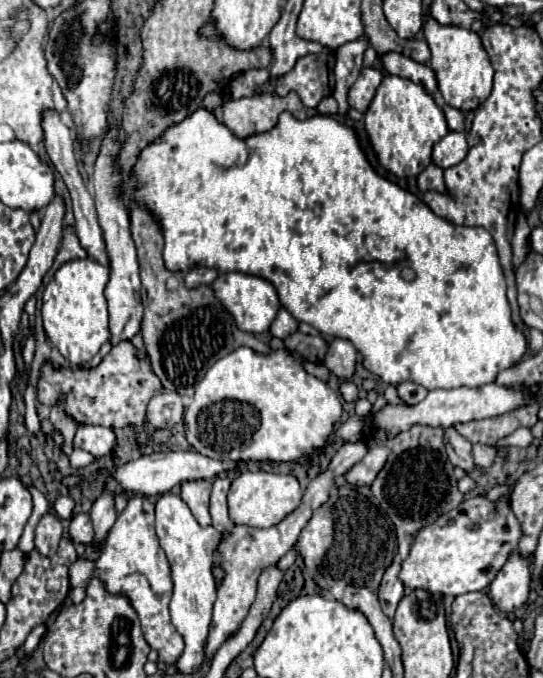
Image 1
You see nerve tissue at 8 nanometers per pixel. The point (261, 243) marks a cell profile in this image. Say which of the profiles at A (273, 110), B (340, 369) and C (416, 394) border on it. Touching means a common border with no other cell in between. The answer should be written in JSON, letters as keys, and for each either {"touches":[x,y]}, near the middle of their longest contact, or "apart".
{"A":{"touches":[264,132]},"B":{"touches":[347,340]},"C":{"touches":[414,382]}}

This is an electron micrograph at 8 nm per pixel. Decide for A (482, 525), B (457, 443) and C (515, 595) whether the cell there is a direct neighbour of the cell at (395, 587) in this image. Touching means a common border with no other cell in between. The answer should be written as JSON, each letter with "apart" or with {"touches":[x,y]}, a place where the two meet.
{"A":{"touches":[417,533]},"B":{"touches":[445,450]},"C":"apart"}

